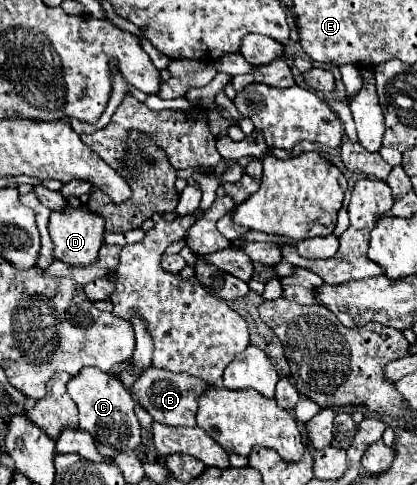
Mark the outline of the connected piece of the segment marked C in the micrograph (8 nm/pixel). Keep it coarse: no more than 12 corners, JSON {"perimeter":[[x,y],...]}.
{"perimeter":[[116,375],[70,379],[80,429],[112,457],[140,445],[134,399]]}

